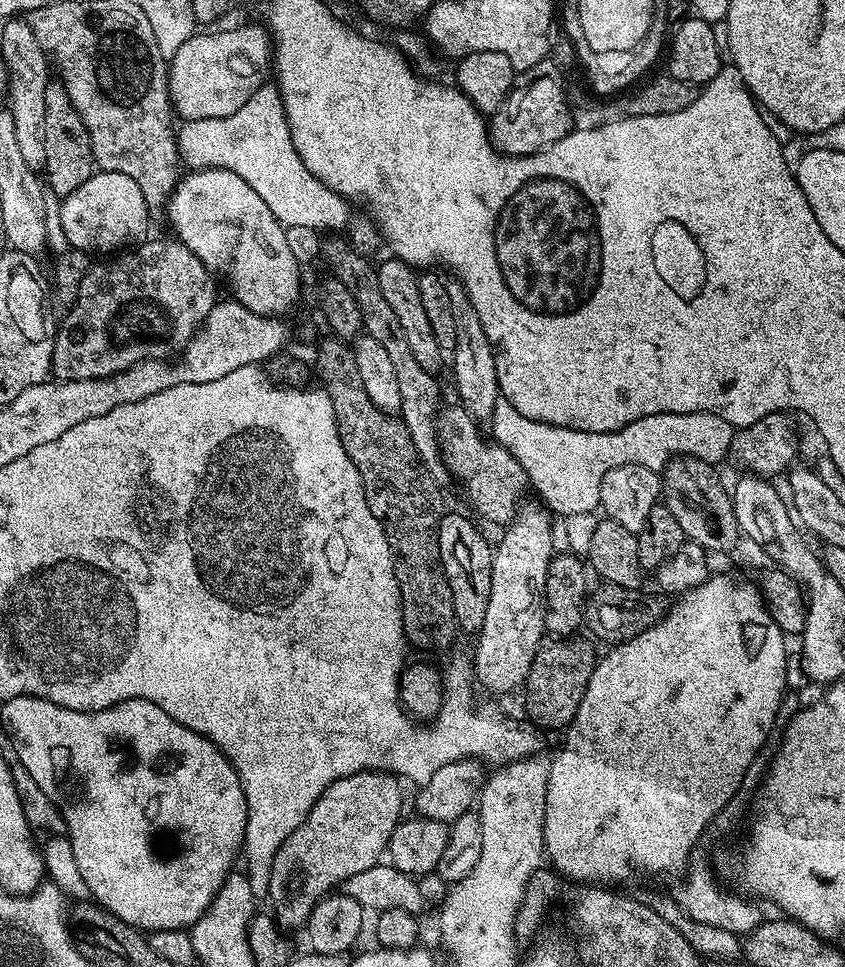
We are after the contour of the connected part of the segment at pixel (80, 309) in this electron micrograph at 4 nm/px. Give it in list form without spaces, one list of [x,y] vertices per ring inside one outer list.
[[[151,240],[117,255],[117,260],[108,258],[105,264],[93,263],[89,267],[78,286],[75,300],[65,311],[69,312],[60,329],[54,332],[51,375],[55,379],[104,380],[143,360],[168,360],[183,352],[190,338],[200,329],[218,302],[213,273],[179,240]]]

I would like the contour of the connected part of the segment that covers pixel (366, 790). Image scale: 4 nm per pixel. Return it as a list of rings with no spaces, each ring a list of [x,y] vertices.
[[[359,772],[356,775],[348,775],[344,779],[335,780],[324,792],[319,796],[318,802],[310,810],[310,814],[303,820],[302,825],[298,829],[294,830],[290,837],[282,844],[278,850],[278,854],[275,855],[275,860],[272,863],[271,870],[271,886],[269,888],[269,901],[272,900],[274,910],[272,910],[277,923],[285,929],[294,928],[298,925],[300,927],[307,923],[309,914],[312,912],[312,908],[317,900],[326,896],[330,891],[333,891],[334,886],[339,887],[344,881],[353,877],[354,874],[360,874],[364,870],[368,870],[370,866],[379,863],[383,856],[387,853],[389,844],[389,838],[391,838],[394,830],[399,824],[404,809],[400,802],[400,791],[396,777],[392,773],[387,772]]]

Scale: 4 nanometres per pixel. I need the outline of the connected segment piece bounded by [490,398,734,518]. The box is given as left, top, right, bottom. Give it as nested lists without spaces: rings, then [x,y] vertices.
[[[500,398],[496,401],[490,421],[491,439],[495,440],[526,470],[529,485],[540,491],[539,499],[543,501],[549,512],[557,517],[565,518],[574,514],[595,513],[600,508],[600,491],[602,478],[611,468],[626,466],[627,464],[641,464],[650,470],[663,473],[664,468],[677,456],[696,456],[699,460],[716,466],[719,460],[729,459],[732,451],[732,437],[734,429],[726,418],[709,412],[687,412],[686,414],[650,414],[646,418],[638,418],[638,422],[630,422],[622,430],[613,432],[583,432],[573,428],[563,428],[546,422],[538,422],[534,418],[526,418],[510,406],[510,402]]]

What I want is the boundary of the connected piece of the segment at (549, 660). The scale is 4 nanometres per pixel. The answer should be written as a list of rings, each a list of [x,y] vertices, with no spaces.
[[[545,638],[541,640],[534,654],[534,662],[530,662],[528,677],[522,685],[524,692],[524,708],[537,729],[567,729],[574,714],[578,714],[578,706],[582,706],[582,698],[586,694],[586,686],[590,682],[590,674],[594,674],[598,652],[592,649],[593,641],[576,640],[580,638]]]

